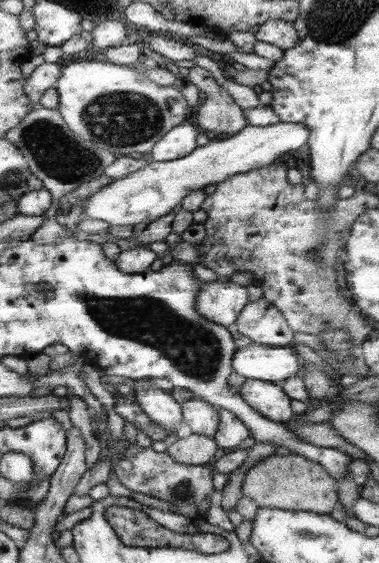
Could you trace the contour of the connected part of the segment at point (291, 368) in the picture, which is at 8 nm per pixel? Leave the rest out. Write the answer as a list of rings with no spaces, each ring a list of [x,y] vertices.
[[[255,342],[238,348],[233,366],[248,379],[278,384],[301,372],[301,362],[294,347],[270,347]]]

